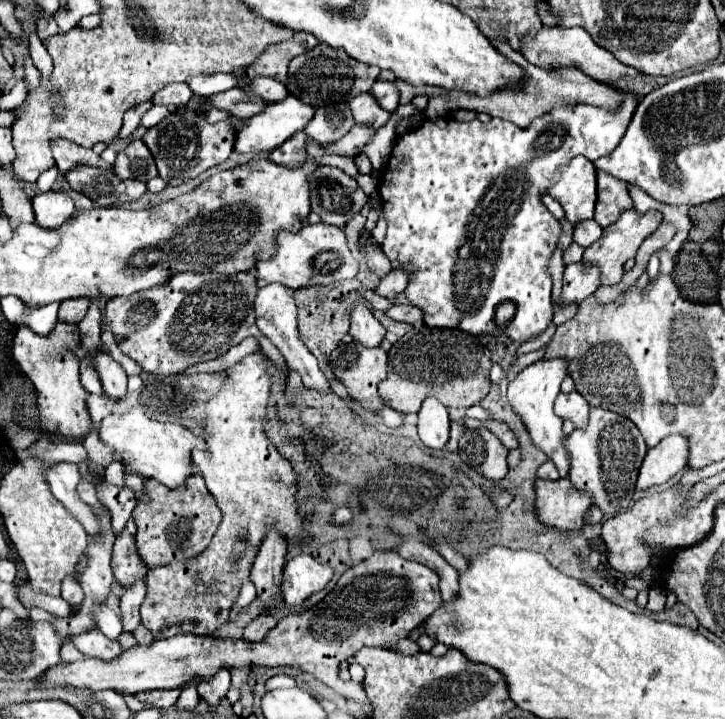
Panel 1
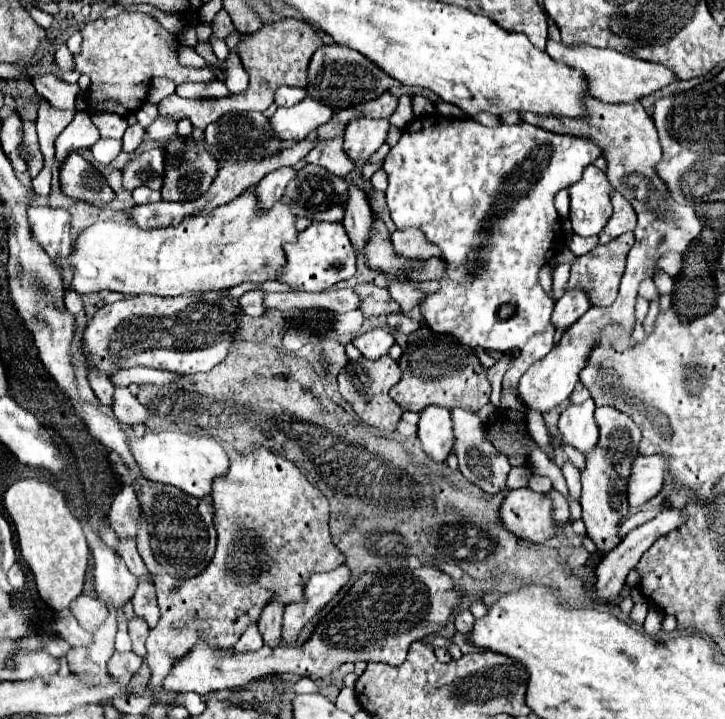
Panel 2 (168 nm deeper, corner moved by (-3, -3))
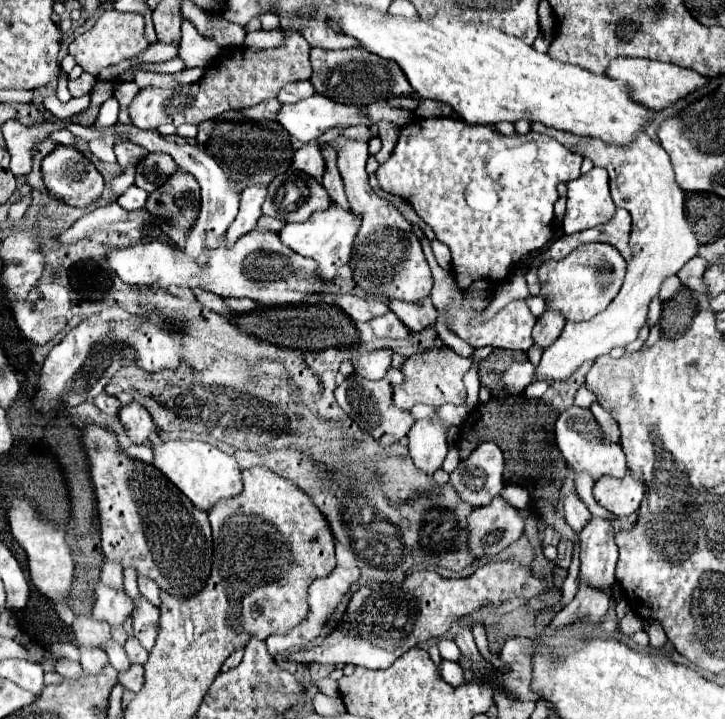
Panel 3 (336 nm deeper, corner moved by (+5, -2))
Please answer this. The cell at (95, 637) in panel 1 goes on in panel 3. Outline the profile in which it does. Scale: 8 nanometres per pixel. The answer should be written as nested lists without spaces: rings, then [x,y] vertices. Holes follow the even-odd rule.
[[[130,665],[130,669],[120,671],[118,673],[118,683],[136,693],[136,689],[142,687],[142,665]]]

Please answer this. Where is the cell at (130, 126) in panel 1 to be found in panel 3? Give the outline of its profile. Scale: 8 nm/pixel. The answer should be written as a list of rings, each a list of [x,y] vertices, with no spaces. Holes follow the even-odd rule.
[[[120,141],[114,147],[114,153],[116,153],[116,159],[122,165],[122,169],[126,169],[132,159],[142,159],[146,155],[146,151],[142,147],[138,147],[138,145],[130,143],[130,141]]]

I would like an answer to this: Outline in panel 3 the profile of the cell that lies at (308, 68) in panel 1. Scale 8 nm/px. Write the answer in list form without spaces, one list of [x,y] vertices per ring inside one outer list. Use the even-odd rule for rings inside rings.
[[[362,47],[342,49],[342,51],[326,51],[326,49],[312,49],[312,77],[310,83],[318,95],[324,95],[332,101],[346,103],[346,105],[370,105],[380,99],[392,99],[396,95],[410,95],[410,83],[398,71],[398,65],[392,61],[382,61],[374,57],[374,53],[366,53]]]

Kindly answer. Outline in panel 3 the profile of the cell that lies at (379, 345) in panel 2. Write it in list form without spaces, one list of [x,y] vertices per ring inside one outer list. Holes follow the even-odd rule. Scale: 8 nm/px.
[[[374,349],[368,353],[356,355],[352,359],[352,365],[354,365],[354,371],[358,371],[358,375],[366,379],[380,379],[390,367],[390,359],[392,359],[390,349]]]

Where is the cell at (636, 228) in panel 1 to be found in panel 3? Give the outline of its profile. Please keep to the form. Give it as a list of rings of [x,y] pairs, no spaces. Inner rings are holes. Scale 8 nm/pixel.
[[[608,243],[582,245],[574,249],[562,261],[544,261],[538,279],[542,283],[540,295],[546,299],[550,309],[560,311],[568,321],[588,321],[598,315],[616,297],[622,277],[626,271],[626,261],[620,251]]]

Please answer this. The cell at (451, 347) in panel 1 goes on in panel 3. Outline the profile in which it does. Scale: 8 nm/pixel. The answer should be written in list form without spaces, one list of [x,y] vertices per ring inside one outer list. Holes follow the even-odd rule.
[[[434,347],[422,353],[416,353],[408,357],[400,367],[400,371],[404,373],[404,381],[394,387],[392,401],[400,409],[410,409],[416,403],[426,403],[432,407],[440,407],[444,403],[462,405],[466,401],[466,387],[462,383],[462,377],[470,369],[470,365],[472,365],[472,359],[464,359],[456,355],[450,347],[442,347],[442,349]]]

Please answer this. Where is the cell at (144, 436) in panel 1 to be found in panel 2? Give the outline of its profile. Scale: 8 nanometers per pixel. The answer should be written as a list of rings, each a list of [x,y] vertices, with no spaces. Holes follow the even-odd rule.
[[[148,432],[140,438],[132,438],[128,444],[144,478],[172,484],[196,498],[210,496],[214,478],[226,476],[226,470],[230,466],[226,450],[212,438],[196,438],[180,432]]]

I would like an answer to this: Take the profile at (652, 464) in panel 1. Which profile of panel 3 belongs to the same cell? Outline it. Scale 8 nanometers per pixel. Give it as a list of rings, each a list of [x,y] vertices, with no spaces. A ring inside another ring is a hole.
[[[628,471],[620,479],[610,475],[600,477],[594,485],[594,499],[616,517],[628,517],[640,507],[644,491],[646,485]]]

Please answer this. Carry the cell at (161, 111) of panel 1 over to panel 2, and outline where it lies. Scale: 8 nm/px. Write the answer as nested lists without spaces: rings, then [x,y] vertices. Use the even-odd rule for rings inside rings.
[[[158,116],[156,122],[150,126],[150,138],[156,142],[166,142],[170,136],[176,134],[177,122],[164,116]]]

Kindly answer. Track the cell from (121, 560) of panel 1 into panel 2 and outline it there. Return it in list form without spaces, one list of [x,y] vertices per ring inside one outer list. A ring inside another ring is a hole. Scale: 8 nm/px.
[[[140,582],[138,584],[136,594],[132,598],[132,604],[134,604],[136,616],[144,618],[148,628],[154,628],[158,624],[160,610],[158,610],[158,604],[156,604],[156,592],[154,592],[152,582]]]

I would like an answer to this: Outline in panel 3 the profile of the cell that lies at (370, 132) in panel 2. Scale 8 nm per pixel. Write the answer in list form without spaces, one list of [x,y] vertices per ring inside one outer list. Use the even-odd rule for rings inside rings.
[[[338,135],[334,141],[330,141],[330,145],[336,149],[338,155],[338,169],[344,179],[350,207],[362,219],[360,231],[354,241],[354,253],[348,263],[354,273],[354,281],[366,293],[372,295],[380,295],[386,299],[394,297],[402,301],[420,301],[432,289],[430,267],[422,253],[420,241],[412,233],[412,225],[396,211],[394,205],[376,197],[368,185],[366,175],[366,161],[370,157],[368,141]]]

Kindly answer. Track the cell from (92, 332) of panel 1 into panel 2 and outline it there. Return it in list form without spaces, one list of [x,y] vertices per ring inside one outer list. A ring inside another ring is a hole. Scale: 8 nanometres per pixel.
[[[92,368],[88,380],[90,380],[90,386],[92,386],[96,398],[100,400],[100,404],[102,404],[102,406],[112,406],[114,386],[112,386],[110,378],[108,378],[108,376],[102,376],[100,372],[94,372],[94,368]]]

